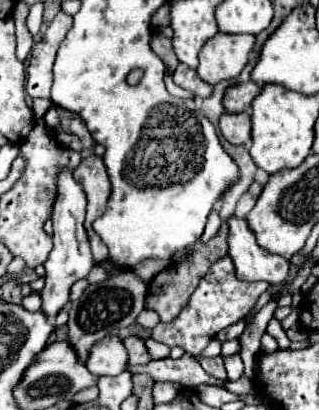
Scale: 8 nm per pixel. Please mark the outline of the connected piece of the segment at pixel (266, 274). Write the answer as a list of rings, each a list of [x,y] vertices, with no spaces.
[[[229,219],[229,257],[241,281],[267,281],[271,285],[287,281],[289,261],[261,249],[245,219]]]

